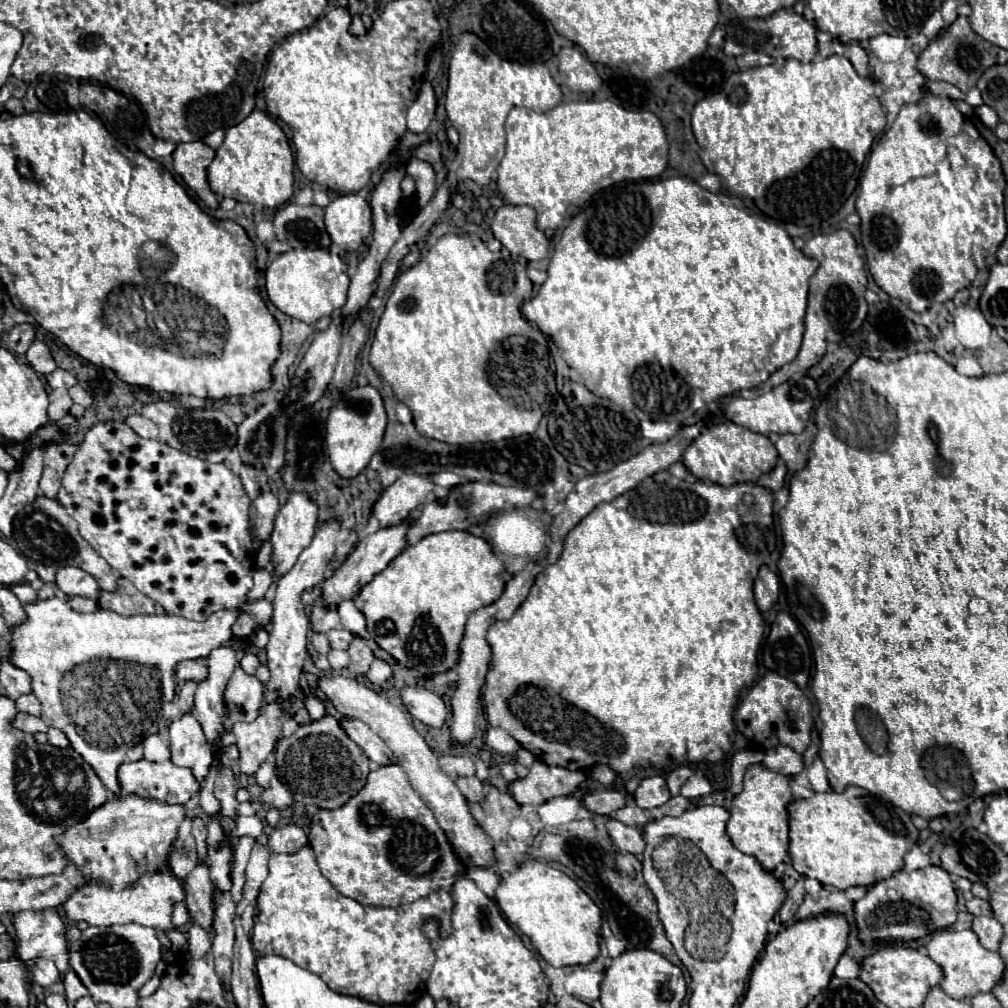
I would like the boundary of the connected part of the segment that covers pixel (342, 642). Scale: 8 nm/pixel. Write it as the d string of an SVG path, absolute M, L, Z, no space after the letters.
M340 621L340 624L334 631L328 633L328 637L330 637L330 641L332 641L332 649L346 649L346 647L350 645L350 639L354 639L354 635L352 635L348 629L344 629L342 621Z

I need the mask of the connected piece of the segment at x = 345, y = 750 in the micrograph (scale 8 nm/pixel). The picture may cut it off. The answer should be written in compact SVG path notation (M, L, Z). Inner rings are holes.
M330 715L306 723L292 737L282 739L276 747L274 759L278 779L292 793L294 801L316 805L320 809L336 809L352 799L364 787L366 775L370 771L366 755L354 741L346 737L338 721Z

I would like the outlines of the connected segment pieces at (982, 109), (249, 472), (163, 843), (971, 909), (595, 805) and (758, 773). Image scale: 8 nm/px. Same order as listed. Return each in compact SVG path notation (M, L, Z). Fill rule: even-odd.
M980 105L980 107L976 107L974 111L976 111L976 115L984 121L984 125L988 125L988 127L994 127L994 125L998 123L998 115L996 115L996 111L990 109L988 105Z
M244 465L242 467L242 471L240 471L240 479L242 479L242 485L244 485L244 489L246 489L246 493L248 493L248 497L250 499L254 499L258 493L260 493L260 485L262 485L262 475L264 471L262 469L254 469L254 467L250 467L250 465Z
M122 795L94 809L84 821L56 837L54 843L62 849L64 859L88 881L104 883L120 891L134 885L140 875L156 873L168 861L184 813L184 805L168 805L140 795Z
M972 897L972 899L966 901L966 911L968 911L970 915L992 915L988 901L978 899L978 897Z
M602 789L602 791L592 791L584 797L584 807L590 813L598 815L612 815L616 809L624 807L624 793L616 789Z
M750 765L744 777L744 789L732 799L726 835L734 849L758 859L766 871L774 871L788 851L788 805L794 801L788 777L778 775L764 765Z

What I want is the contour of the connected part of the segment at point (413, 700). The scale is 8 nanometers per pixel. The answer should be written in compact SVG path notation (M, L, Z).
M416 685L402 689L402 701L410 715L428 727L442 727L448 721L448 707L434 691L426 687Z

